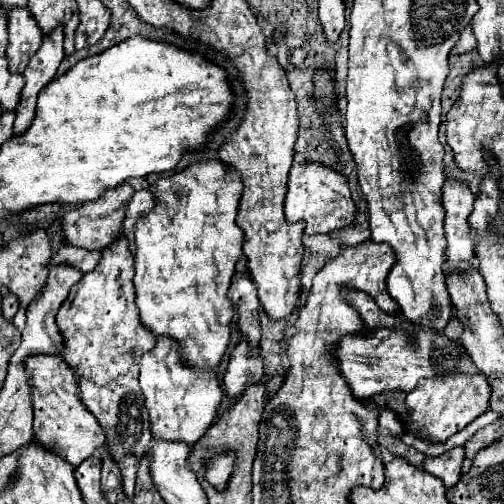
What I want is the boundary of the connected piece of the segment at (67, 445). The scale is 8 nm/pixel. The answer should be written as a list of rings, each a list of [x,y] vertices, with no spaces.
[[[32,355],[26,358],[24,367],[26,374],[31,375],[28,376],[30,377],[28,382],[32,384],[32,396],[34,396],[36,438],[44,442],[44,446],[54,450],[60,458],[64,458],[72,466],[78,466],[106,442],[102,426],[86,410],[86,406],[78,396],[78,376],[60,356]]]

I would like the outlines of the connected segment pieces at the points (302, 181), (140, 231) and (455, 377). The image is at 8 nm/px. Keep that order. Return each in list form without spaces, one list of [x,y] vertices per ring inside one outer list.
[[[302,164],[302,166],[292,166],[290,178],[288,178],[288,194],[286,194],[286,204],[284,204],[284,214],[286,222],[294,224],[298,220],[306,222],[306,234],[328,234],[338,228],[346,228],[352,224],[356,206],[350,196],[348,180],[334,172],[332,168],[326,168],[322,164]]]
[[[218,160],[192,164],[180,174],[158,180],[150,190],[156,194],[156,208],[136,222],[136,254],[134,254],[134,288],[140,322],[156,336],[168,336],[180,344],[180,358],[186,366],[204,372],[216,372],[230,344],[230,322],[234,304],[228,300],[228,288],[234,266],[242,256],[244,232],[236,224],[242,194],[242,178]]]
[[[448,374],[424,378],[416,384],[412,392],[406,394],[406,420],[402,422],[404,434],[414,434],[418,438],[426,438],[430,442],[444,444],[452,434],[466,428],[474,418],[488,410],[490,384],[484,374],[466,376],[466,374]]]

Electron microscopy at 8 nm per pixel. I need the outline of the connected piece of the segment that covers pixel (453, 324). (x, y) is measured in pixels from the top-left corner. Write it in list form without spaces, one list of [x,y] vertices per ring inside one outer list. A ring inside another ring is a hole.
[[[452,318],[450,320],[450,324],[440,332],[442,336],[446,336],[448,340],[454,340],[454,342],[458,342],[458,338],[460,338],[460,332],[462,332],[462,328],[460,328],[460,322],[456,320],[456,318]]]

